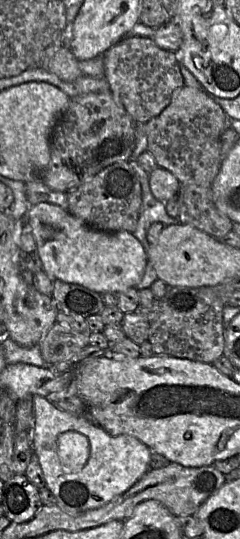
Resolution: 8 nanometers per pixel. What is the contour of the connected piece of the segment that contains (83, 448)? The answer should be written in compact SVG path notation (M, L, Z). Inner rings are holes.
M75 431L62 433L58 438L58 456L68 471L79 472L90 456L88 438Z

